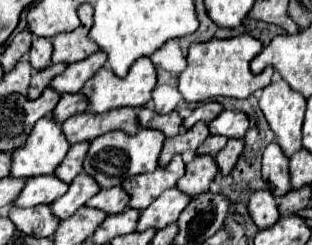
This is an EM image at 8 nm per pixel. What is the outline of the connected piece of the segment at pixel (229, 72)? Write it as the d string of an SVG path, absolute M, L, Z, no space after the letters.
M241 34L225 40L213 38L209 42L191 44L187 54L187 68L179 74L179 82L177 82L179 92L187 102L207 102L217 96L247 98L257 90L263 90L265 86L271 84L273 68L267 66L261 74L253 74L249 68L249 62L261 52L261 48L263 48L261 40L249 34Z

